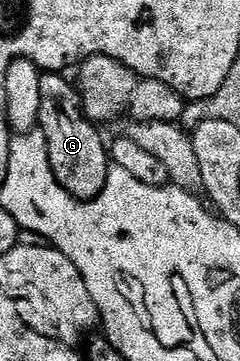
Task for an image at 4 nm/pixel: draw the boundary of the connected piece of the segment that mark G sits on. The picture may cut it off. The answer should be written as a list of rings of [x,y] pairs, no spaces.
[[[60,72],[41,73],[42,108],[38,128],[46,136],[50,168],[62,188],[70,196],[81,200],[91,200],[106,188],[110,150],[106,138],[99,134],[97,123],[91,122],[80,104],[80,90],[72,87]]]

